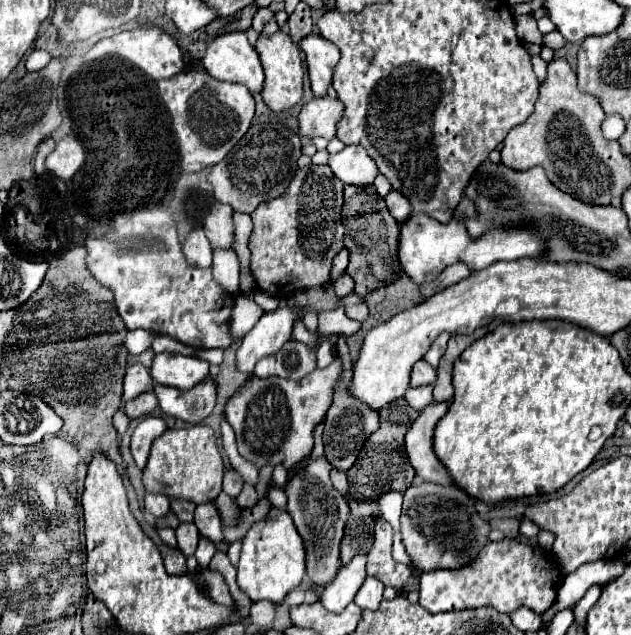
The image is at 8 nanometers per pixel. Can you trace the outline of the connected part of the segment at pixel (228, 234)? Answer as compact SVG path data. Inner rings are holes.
M215 203L205 219L205 235L211 241L211 249L233 249L235 229L233 229L233 211L223 203Z

